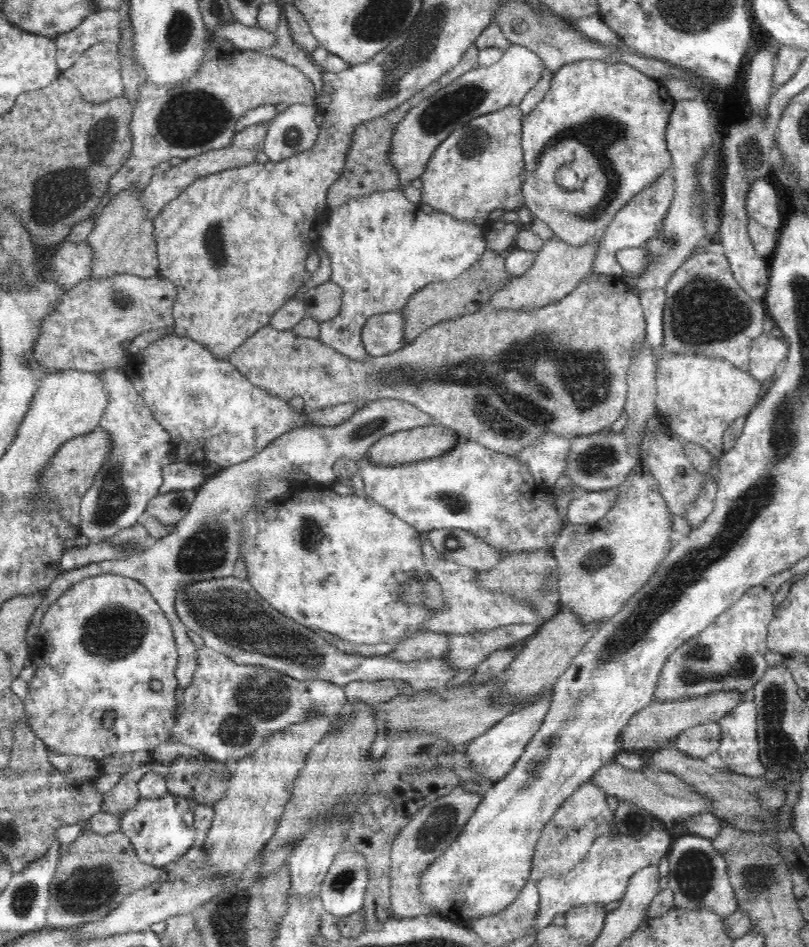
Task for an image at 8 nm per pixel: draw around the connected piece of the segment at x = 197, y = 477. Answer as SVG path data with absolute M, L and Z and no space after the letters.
M184 461L165 463L162 468L163 483L159 494L166 494L177 490L197 490L208 478L202 473L203 467L199 464L190 464Z

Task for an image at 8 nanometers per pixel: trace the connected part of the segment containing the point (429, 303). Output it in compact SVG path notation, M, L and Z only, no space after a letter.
M485 249L478 262L472 264L459 278L448 282L432 283L412 296L405 310L402 311L405 321L405 340L402 346L414 342L420 334L440 324L439 322L443 320L453 319L464 313L478 312L489 303L496 292L503 290L511 280L505 266L505 259L500 253Z

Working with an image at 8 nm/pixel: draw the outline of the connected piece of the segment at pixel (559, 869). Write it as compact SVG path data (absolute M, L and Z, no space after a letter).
M589 781L576 789L576 792L560 806L553 818L544 826L540 840L534 848L529 877L534 885L538 886L547 877L569 874L568 872L584 860L596 838L614 832L615 814L610 811L606 798L604 791Z

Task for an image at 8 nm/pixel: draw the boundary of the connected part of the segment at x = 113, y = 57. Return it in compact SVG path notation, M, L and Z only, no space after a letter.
M98 42L83 52L74 66L61 71L61 76L70 79L86 101L103 103L123 96L124 83L120 69L119 45Z

